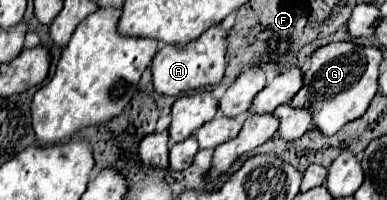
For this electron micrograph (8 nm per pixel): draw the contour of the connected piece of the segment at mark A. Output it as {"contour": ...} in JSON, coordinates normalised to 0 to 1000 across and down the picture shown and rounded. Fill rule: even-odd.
{"contour":[[[550,130],[540,140],[540,160],[530,160],[530,180],[519,180],[519,200],[499,200],[488,240],[406,250],[390,310],[401,460],[411,480],[463,480],[463,470],[483,470],[571,410],[581,360],[581,190],[587,190],[587,160],[576,160],[566,130]]]}

